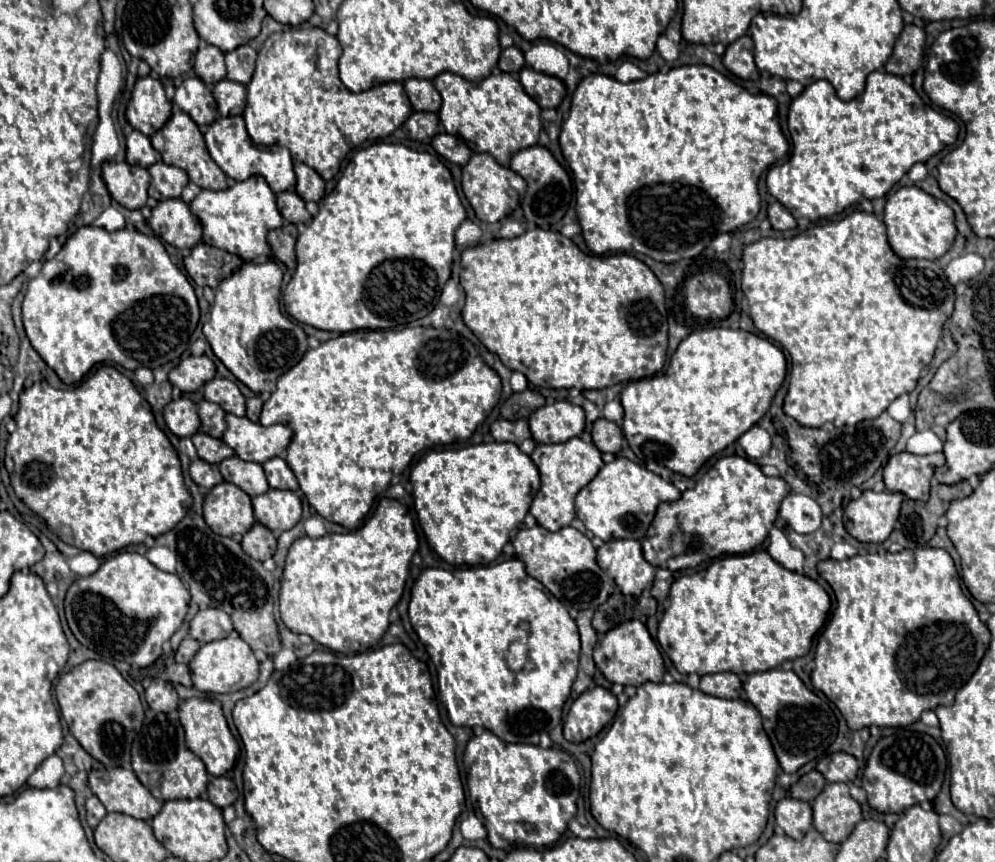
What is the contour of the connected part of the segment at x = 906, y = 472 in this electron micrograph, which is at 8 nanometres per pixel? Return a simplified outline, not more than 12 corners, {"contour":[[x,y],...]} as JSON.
{"contour":[[902,451],[884,467],[886,489],[926,501],[942,453]]}

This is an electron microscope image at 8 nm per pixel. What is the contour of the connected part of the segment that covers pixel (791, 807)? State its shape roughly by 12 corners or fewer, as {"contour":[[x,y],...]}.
{"contour":[[792,797],[778,801],[776,825],[792,839],[812,827],[812,807]]}

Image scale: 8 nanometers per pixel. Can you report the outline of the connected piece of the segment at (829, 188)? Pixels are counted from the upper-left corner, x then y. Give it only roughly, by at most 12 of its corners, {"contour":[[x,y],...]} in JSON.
{"contour":[[872,71],[790,103],[792,157],[766,187],[796,219],[884,197],[958,137]]}

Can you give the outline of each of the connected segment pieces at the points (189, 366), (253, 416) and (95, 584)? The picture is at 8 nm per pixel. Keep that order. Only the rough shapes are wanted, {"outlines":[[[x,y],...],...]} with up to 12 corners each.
{"outlines":[[[186,357],[170,371],[170,383],[194,393],[216,377],[208,357]],[[246,399],[246,417],[258,421],[262,399]],[[120,551],[70,585],[70,631],[148,667],[182,625],[178,575]]]}

